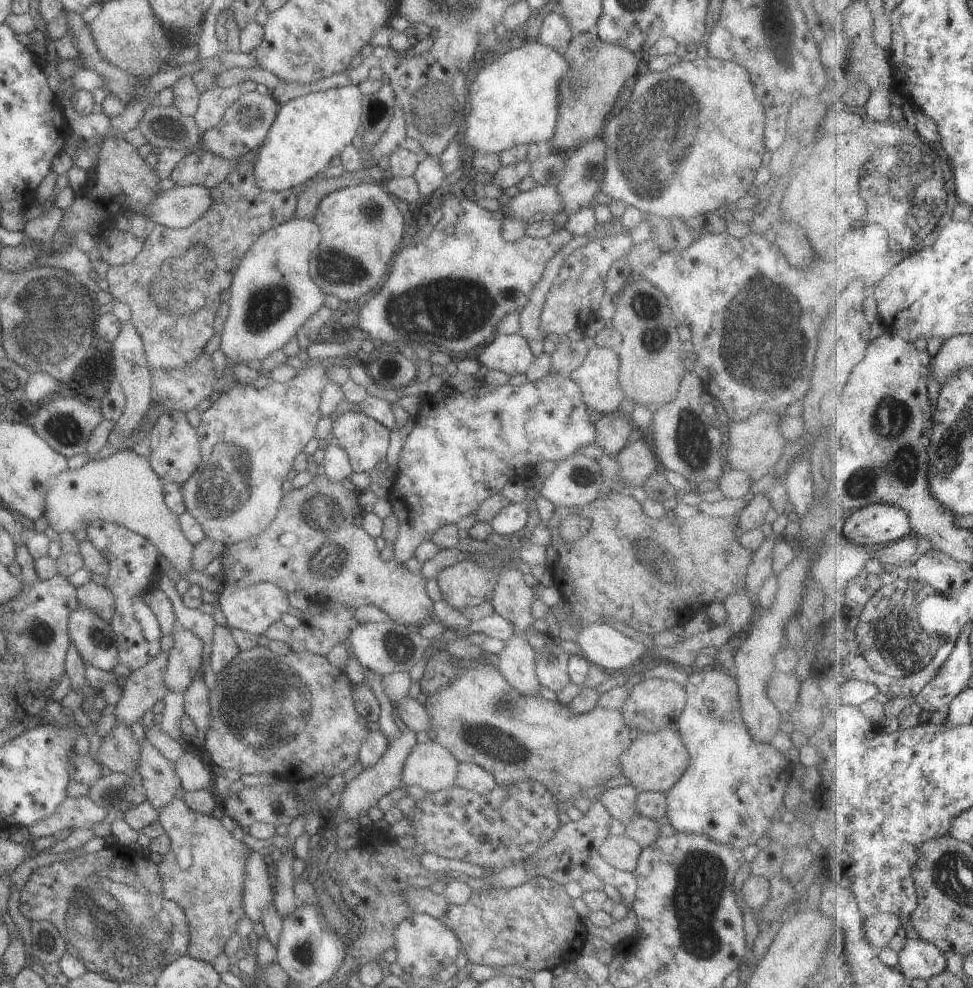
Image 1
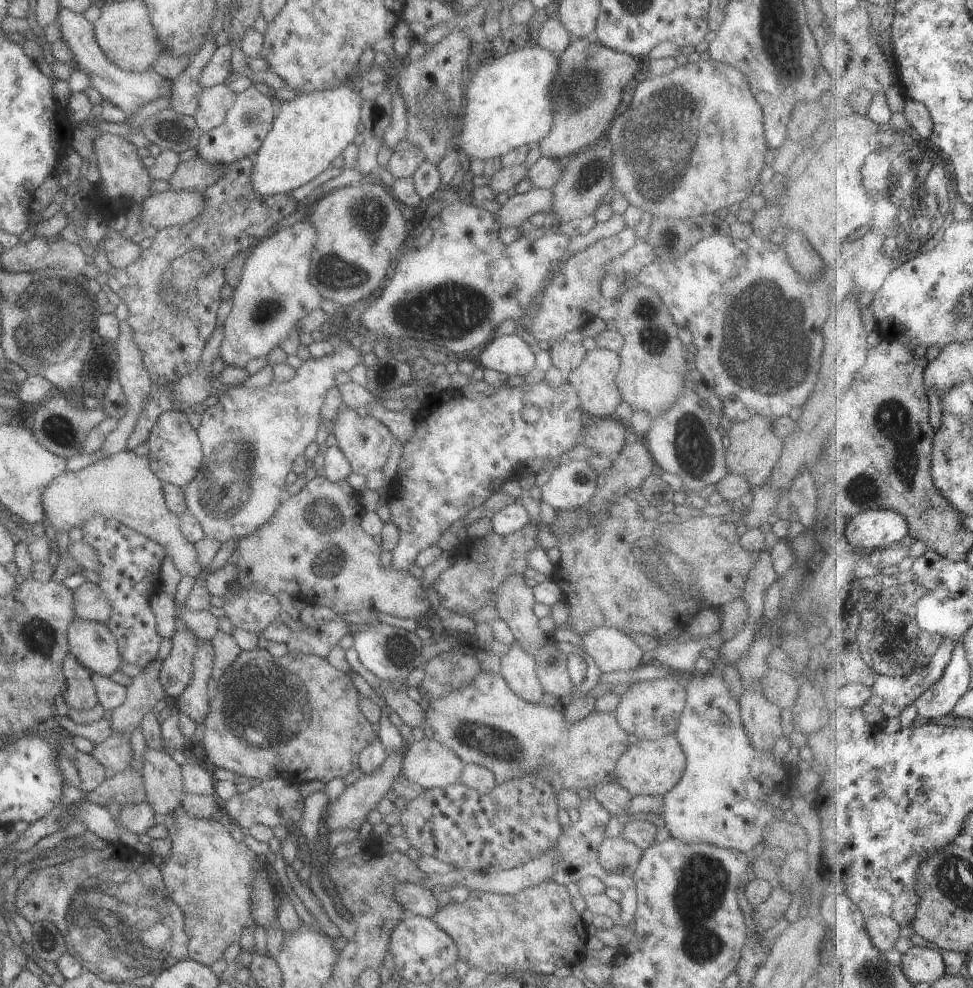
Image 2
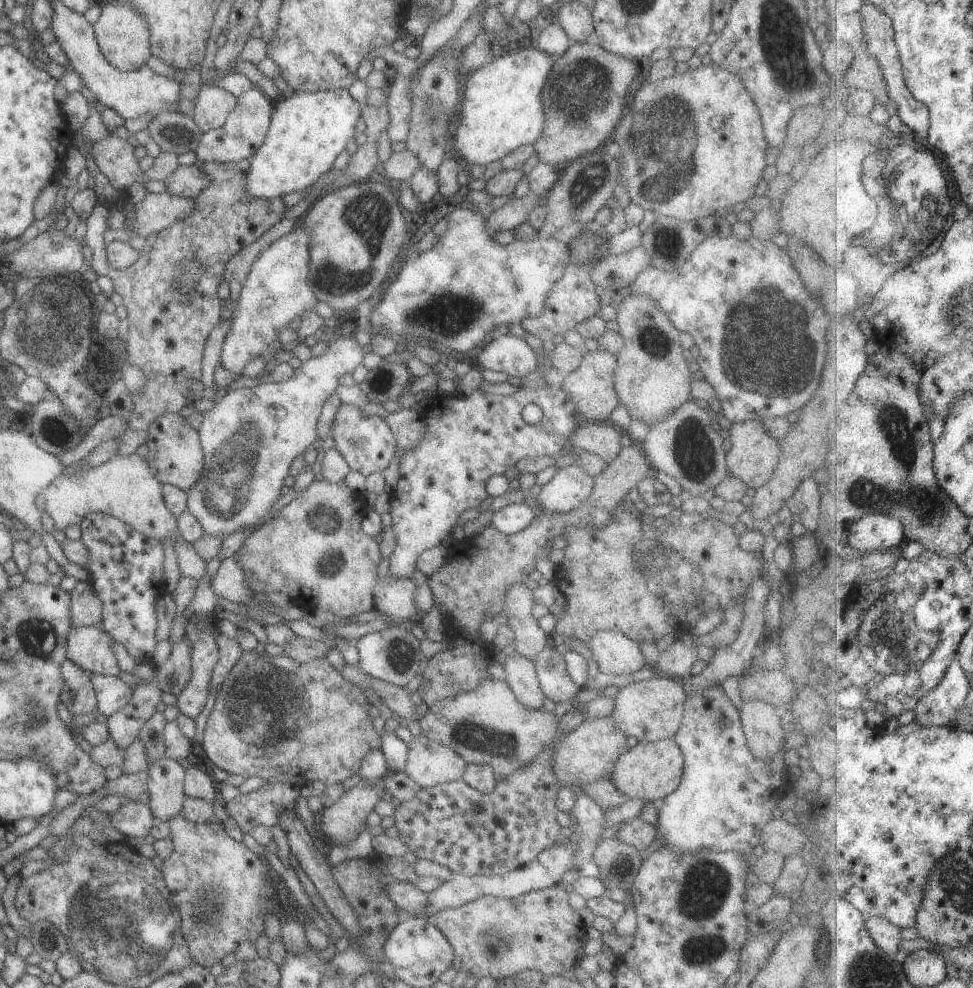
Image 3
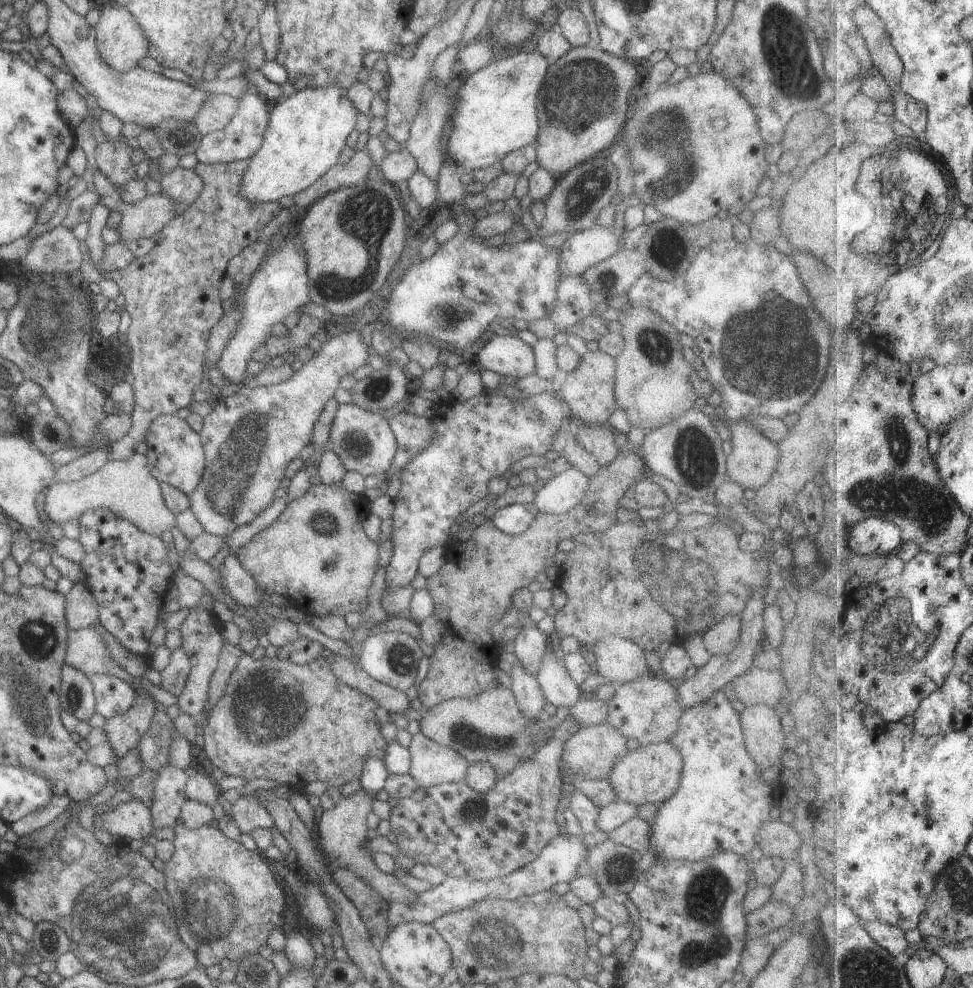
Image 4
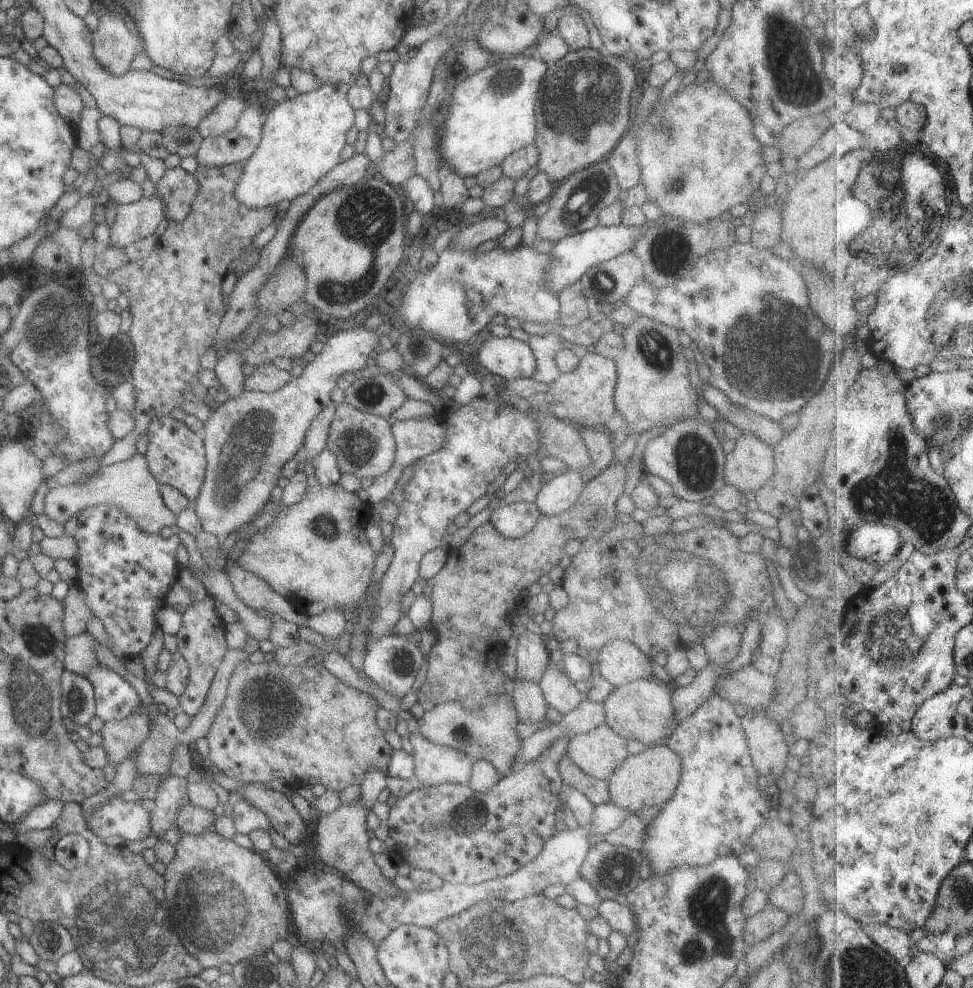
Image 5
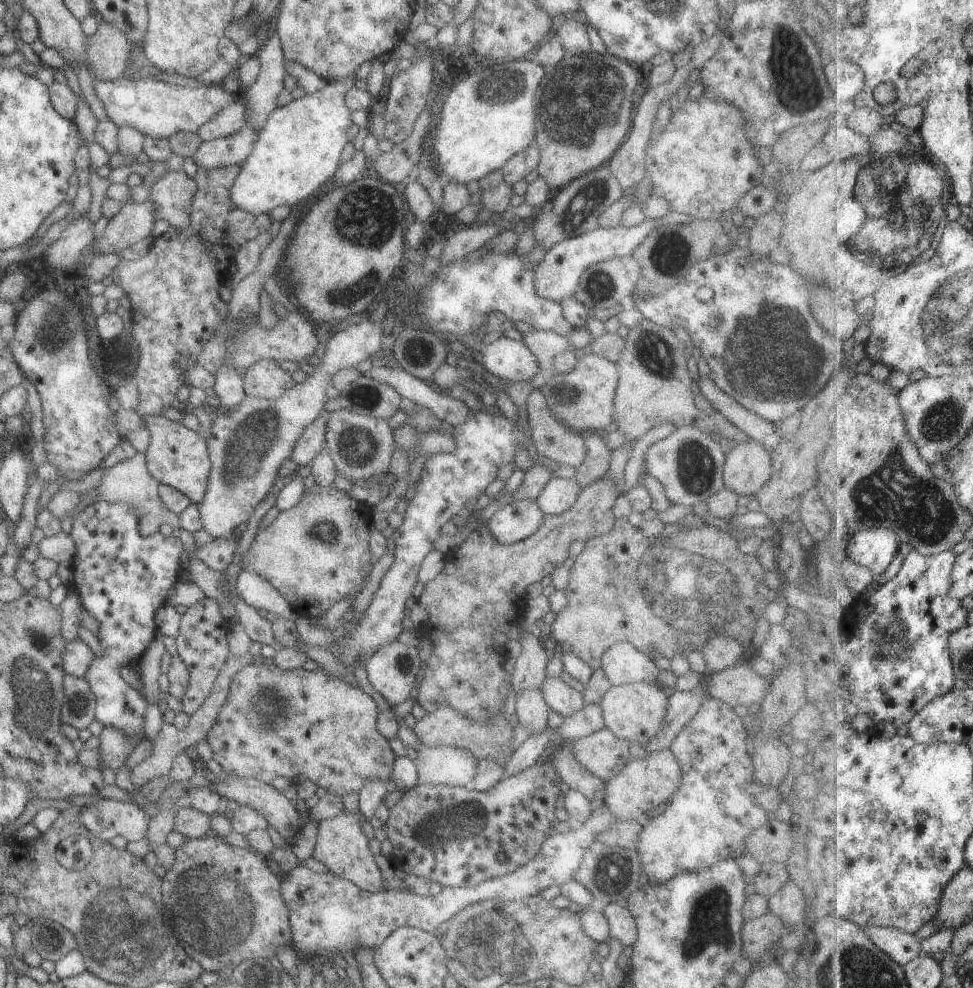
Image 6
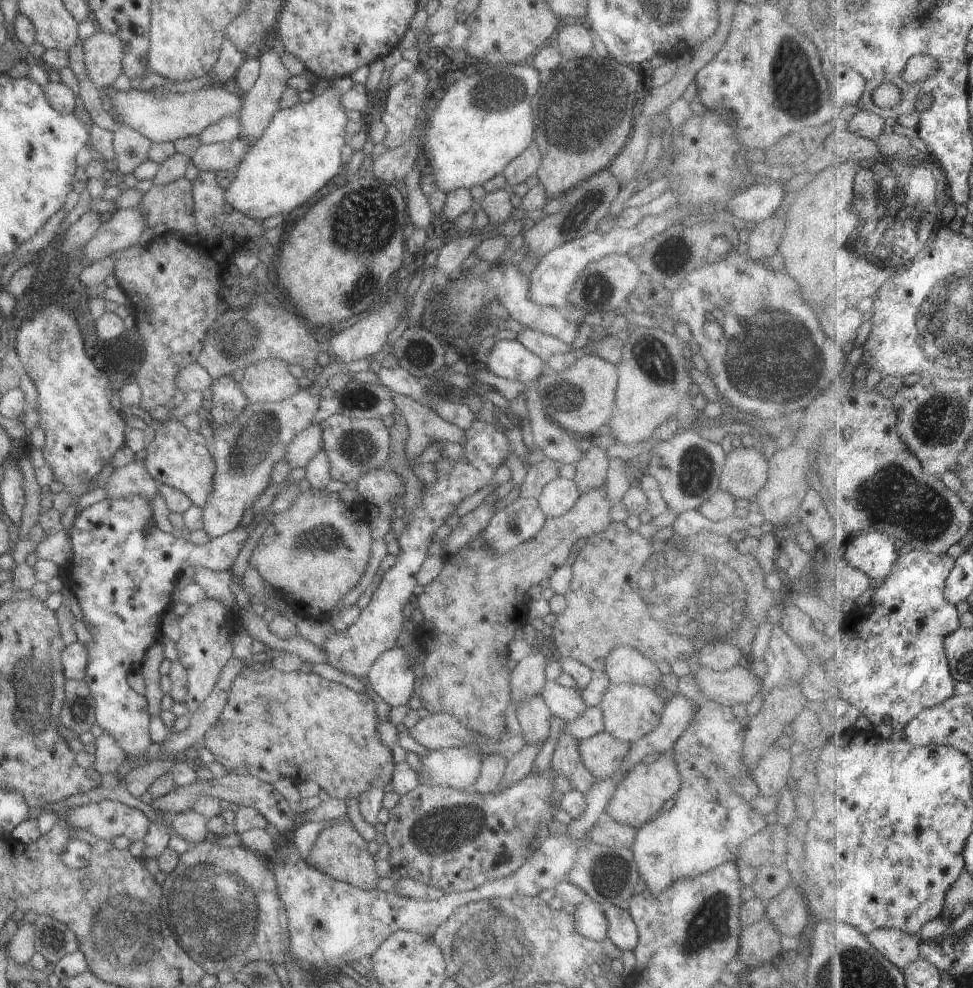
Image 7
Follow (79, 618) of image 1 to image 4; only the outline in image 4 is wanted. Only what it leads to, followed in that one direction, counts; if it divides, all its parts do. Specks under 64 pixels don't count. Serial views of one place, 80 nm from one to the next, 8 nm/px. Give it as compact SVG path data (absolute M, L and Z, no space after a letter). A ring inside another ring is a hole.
M93 627L69 629L66 637L64 664L87 676L93 673L102 673L125 680L125 683L137 684L137 680L126 674L109 657L106 650L102 638Z

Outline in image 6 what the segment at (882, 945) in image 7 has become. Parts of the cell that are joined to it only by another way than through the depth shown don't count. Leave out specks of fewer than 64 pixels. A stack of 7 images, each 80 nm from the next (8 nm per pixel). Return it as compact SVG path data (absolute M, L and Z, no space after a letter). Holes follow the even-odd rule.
M879 926L865 927L864 930L880 950L903 967L922 955L921 942L913 933Z

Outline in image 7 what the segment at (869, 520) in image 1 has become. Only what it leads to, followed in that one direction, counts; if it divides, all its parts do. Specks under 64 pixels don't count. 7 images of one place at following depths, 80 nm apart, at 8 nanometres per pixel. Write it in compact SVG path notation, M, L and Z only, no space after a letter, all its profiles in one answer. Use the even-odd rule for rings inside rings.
M876 531L854 536L845 552L849 564L869 574L873 583L875 580L885 581L892 574L900 556L893 536Z

